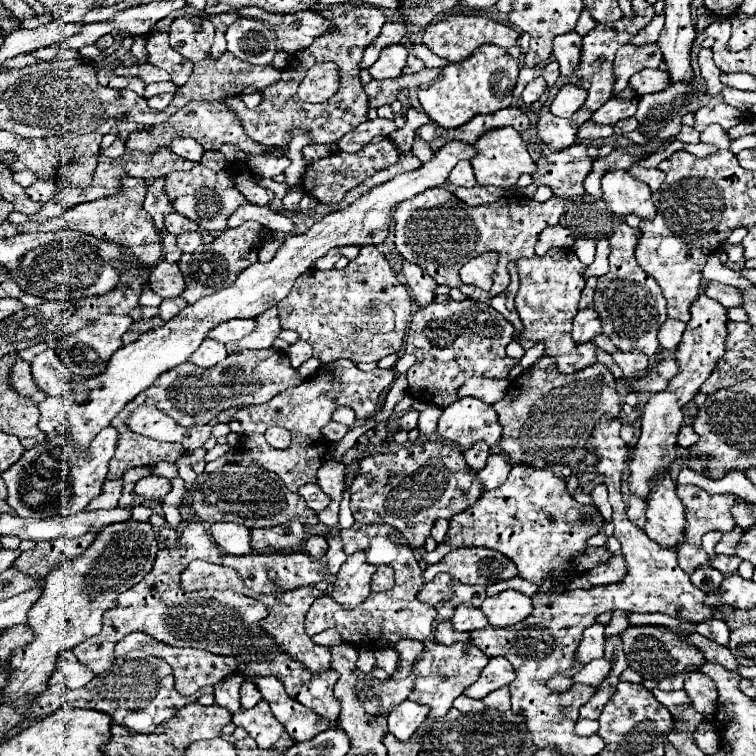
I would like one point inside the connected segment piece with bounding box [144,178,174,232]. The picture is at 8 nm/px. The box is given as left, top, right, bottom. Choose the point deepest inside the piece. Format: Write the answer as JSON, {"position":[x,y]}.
{"position":[156,204]}

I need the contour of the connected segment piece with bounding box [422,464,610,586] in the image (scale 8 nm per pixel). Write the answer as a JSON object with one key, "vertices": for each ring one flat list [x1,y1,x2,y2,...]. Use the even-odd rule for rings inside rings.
{"vertices":[[518,464,510,470,508,480,500,488,482,492,482,496,470,508,450,518,450,528,444,542,434,552,424,552,422,558,426,564,434,564,450,550,482,546,498,550,514,560,520,576,538,586,544,578,568,582,610,558,606,548,586,546,586,540,600,528,602,520,596,508,578,504,566,492,564,478,556,476,552,470,534,470],[584,514,594,518,592,526,580,524,580,516]]}

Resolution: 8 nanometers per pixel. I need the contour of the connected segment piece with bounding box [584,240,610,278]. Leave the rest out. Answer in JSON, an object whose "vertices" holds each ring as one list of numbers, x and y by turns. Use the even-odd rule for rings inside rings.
{"vertices":[[600,240,598,248,596,248,596,260,584,270,584,278,606,274,608,272,608,254,610,254,608,240]]}

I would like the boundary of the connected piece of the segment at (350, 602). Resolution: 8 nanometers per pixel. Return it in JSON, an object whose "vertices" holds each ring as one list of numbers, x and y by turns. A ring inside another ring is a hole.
{"vertices":[[354,552,342,564,336,582,332,584,332,598,342,608,360,606,370,594,370,578,376,572,376,566,368,564,364,552]]}

